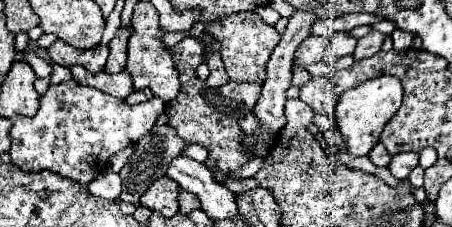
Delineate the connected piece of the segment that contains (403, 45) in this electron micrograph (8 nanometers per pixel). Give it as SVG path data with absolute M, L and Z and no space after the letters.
M396 29L392 35L393 48L401 51L412 47L414 35L407 31Z

